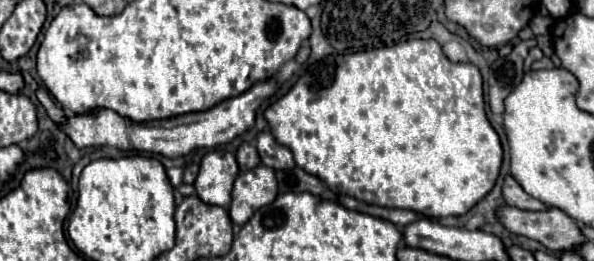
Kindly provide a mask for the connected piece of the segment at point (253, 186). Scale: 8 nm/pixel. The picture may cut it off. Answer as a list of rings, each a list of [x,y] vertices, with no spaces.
[[[259,165],[251,171],[245,171],[235,179],[229,217],[235,225],[243,225],[257,209],[269,205],[269,201],[273,201],[275,197],[277,181],[273,169]]]

